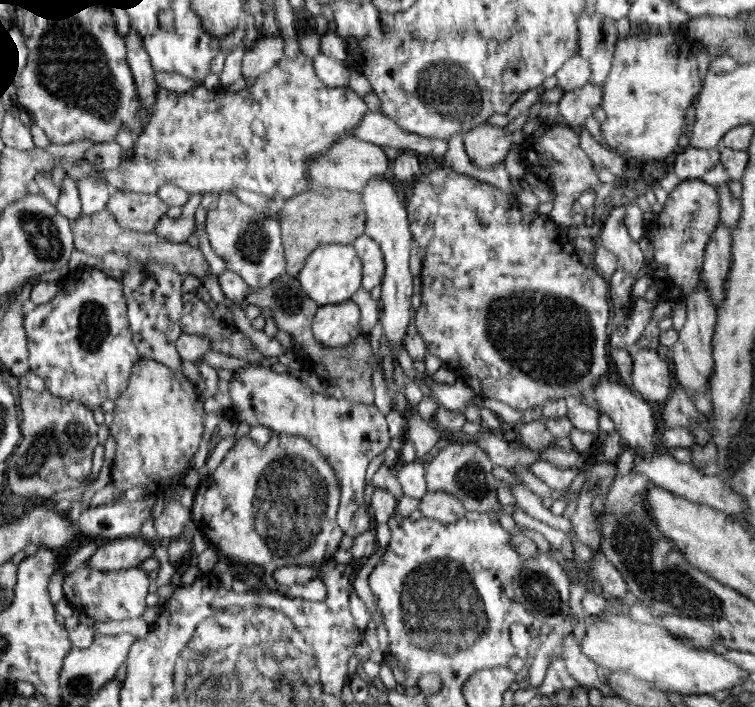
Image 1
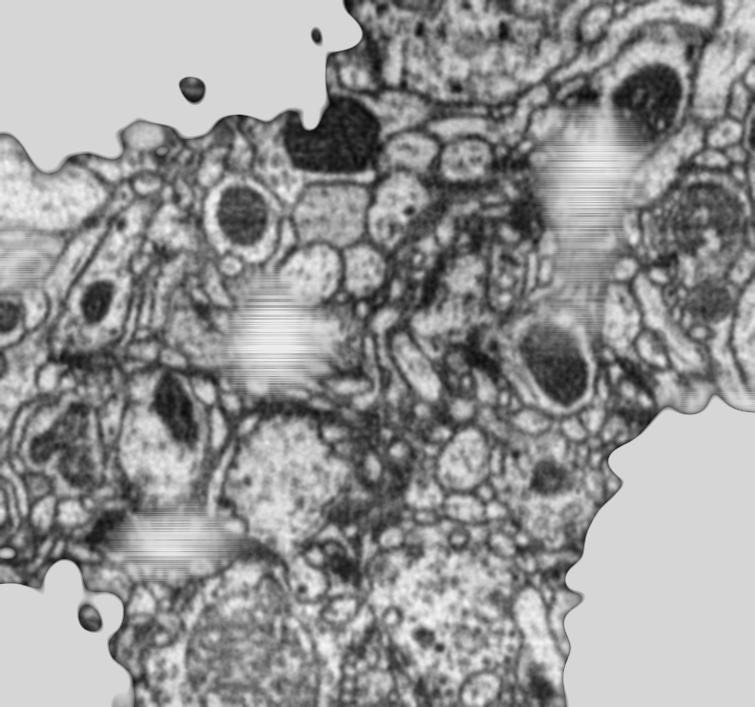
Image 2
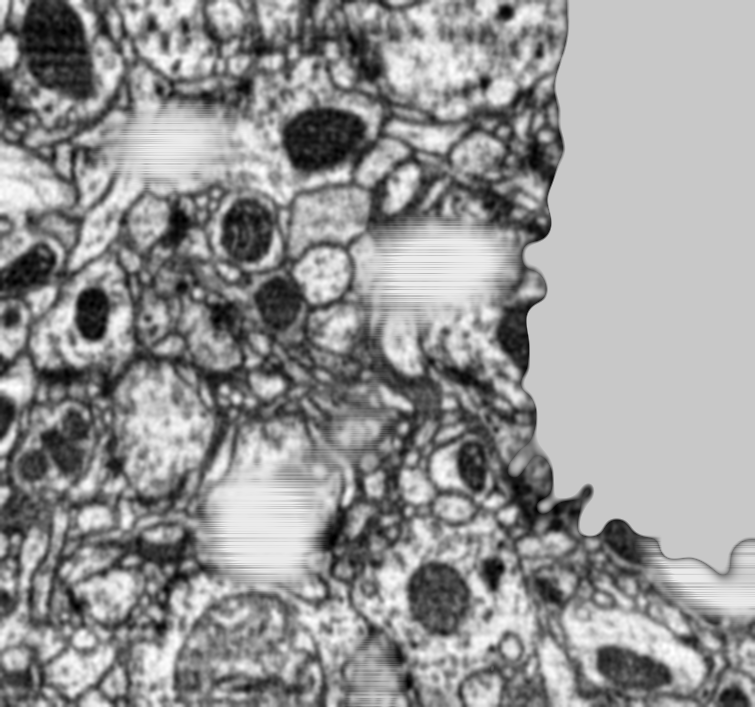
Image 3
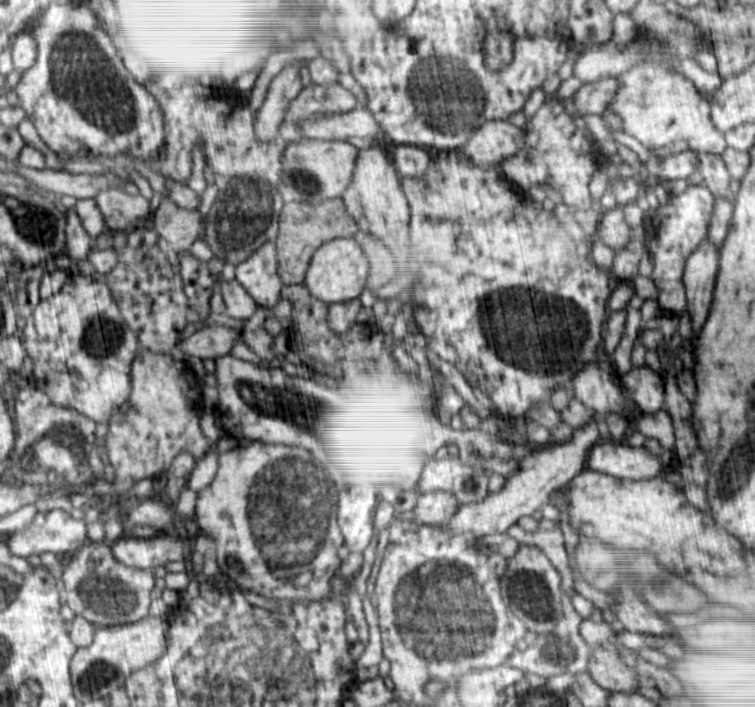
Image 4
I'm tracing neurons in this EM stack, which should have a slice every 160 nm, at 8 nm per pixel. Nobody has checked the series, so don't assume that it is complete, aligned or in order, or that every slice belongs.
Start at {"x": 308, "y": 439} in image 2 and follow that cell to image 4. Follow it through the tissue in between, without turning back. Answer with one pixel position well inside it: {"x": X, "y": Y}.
{"x": 272, "y": 510}

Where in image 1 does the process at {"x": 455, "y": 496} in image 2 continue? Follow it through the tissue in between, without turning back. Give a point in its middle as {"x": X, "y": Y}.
{"x": 441, "y": 507}

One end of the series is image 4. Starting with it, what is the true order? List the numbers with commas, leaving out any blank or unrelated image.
4, 1, 3, 2

